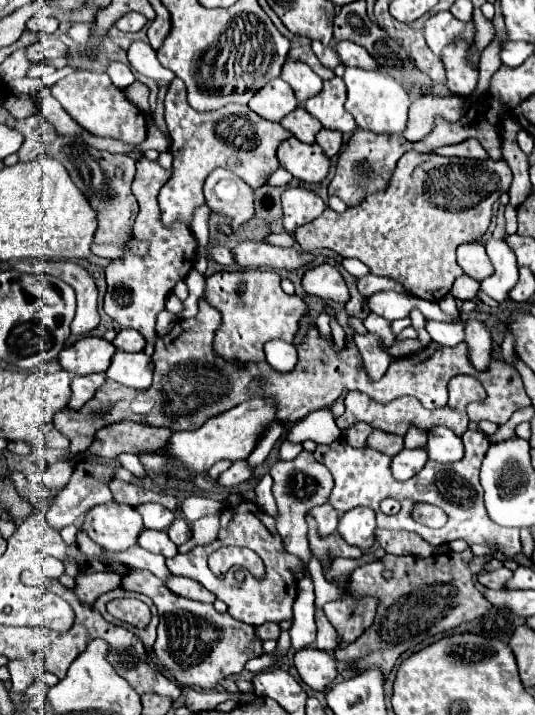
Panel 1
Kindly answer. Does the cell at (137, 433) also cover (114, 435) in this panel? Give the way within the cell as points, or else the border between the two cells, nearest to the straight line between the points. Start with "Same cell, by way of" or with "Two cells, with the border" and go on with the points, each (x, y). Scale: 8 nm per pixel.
Same cell, by way of (126, 439)

